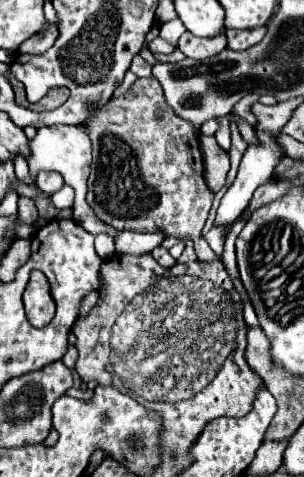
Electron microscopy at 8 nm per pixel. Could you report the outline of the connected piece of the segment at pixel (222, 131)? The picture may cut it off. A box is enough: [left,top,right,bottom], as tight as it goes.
[215,115,231,151]

